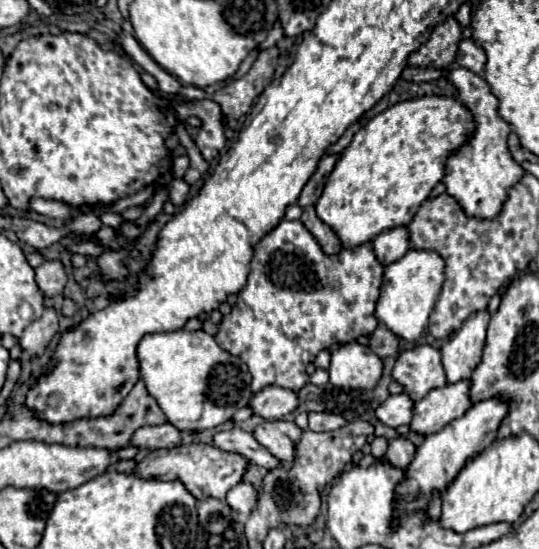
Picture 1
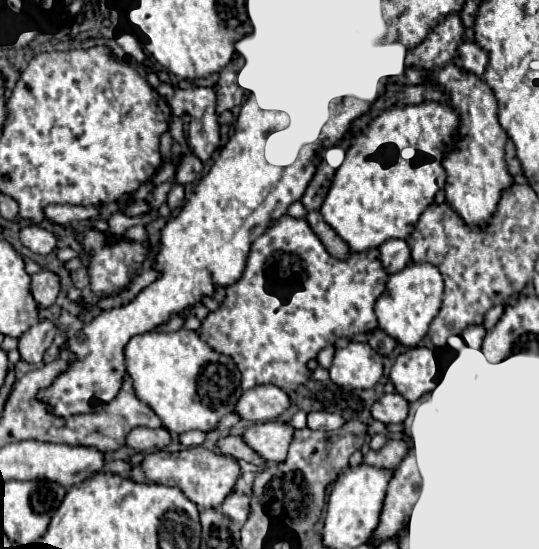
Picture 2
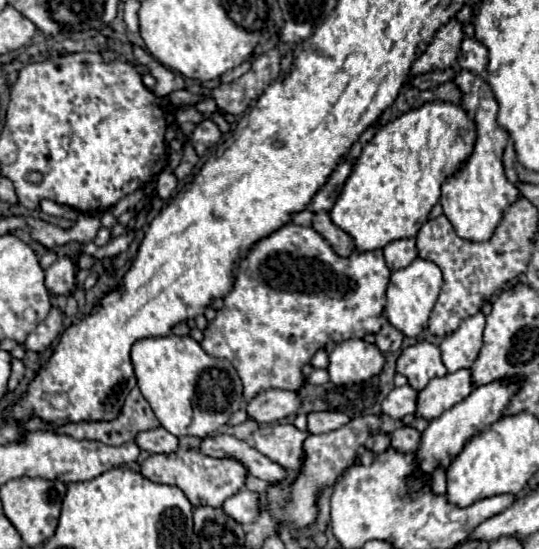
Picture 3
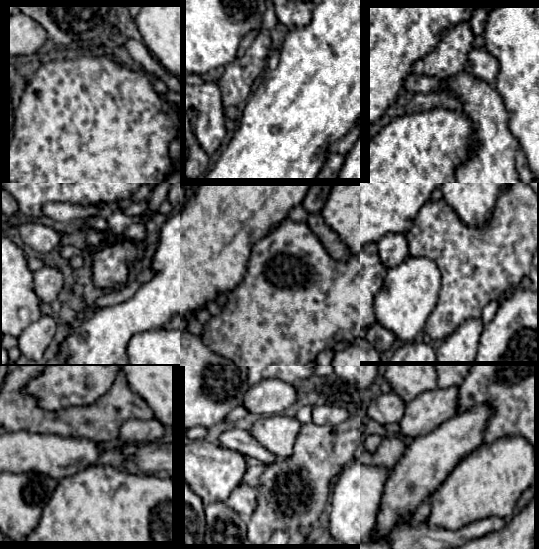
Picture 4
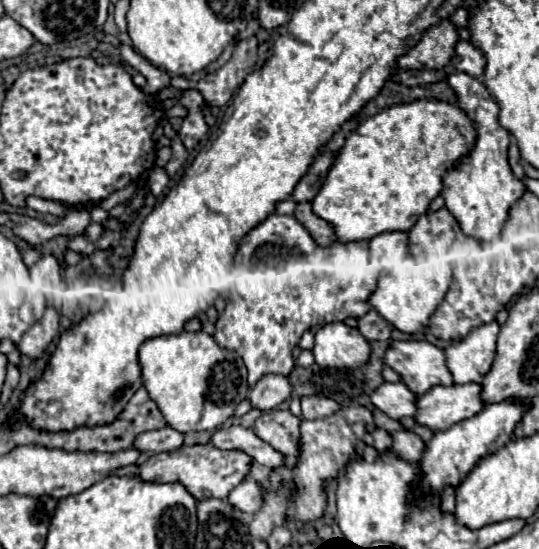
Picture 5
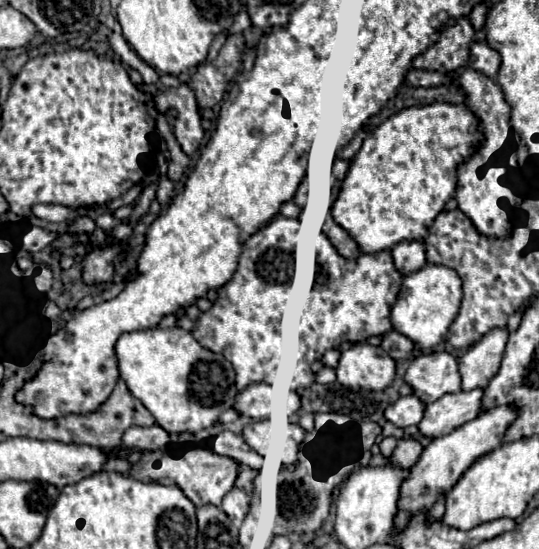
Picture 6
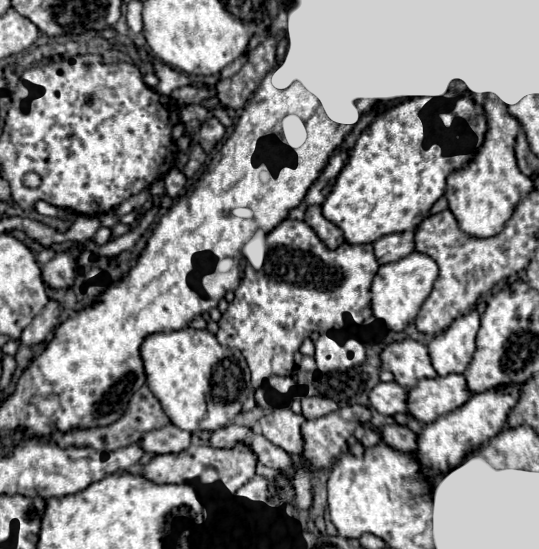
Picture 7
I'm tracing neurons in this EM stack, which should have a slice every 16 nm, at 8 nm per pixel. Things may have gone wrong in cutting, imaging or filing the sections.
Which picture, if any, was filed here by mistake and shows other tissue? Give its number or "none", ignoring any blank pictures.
none

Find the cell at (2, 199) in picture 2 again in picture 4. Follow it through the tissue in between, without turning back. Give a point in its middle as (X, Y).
(8, 206)

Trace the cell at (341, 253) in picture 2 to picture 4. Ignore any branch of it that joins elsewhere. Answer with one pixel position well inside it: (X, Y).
(340, 252)

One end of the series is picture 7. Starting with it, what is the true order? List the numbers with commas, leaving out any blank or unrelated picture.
7, 3, 5, 1, 6, 4, 2

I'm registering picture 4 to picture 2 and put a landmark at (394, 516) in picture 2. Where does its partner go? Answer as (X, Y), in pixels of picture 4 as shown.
(389, 516)

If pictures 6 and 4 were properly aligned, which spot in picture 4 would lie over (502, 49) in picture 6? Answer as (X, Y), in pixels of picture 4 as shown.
(500, 55)

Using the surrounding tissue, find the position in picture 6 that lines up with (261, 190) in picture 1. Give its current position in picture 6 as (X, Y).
(249, 187)

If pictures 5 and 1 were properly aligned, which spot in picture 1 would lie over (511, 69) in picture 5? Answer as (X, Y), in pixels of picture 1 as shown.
(511, 65)

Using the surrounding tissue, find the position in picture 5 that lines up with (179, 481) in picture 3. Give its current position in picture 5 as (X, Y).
(183, 477)

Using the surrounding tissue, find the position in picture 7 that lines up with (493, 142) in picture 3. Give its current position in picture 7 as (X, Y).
(503, 132)

